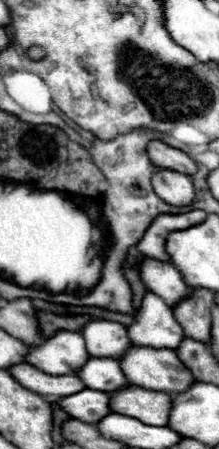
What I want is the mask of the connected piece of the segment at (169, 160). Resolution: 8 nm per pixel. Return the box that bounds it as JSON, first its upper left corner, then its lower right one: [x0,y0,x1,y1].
[148,142,198,176]

